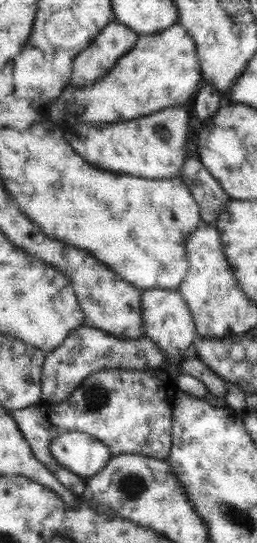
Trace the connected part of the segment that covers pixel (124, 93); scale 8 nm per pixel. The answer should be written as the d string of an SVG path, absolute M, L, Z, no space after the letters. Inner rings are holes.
M177 22L158 33L138 35L135 46L117 60L113 68L99 80L87 86L69 84L63 89L61 96L47 110L54 126L73 126L87 124L99 126L107 122L139 119L163 108L189 106L202 84L200 62L196 46L191 35Z

